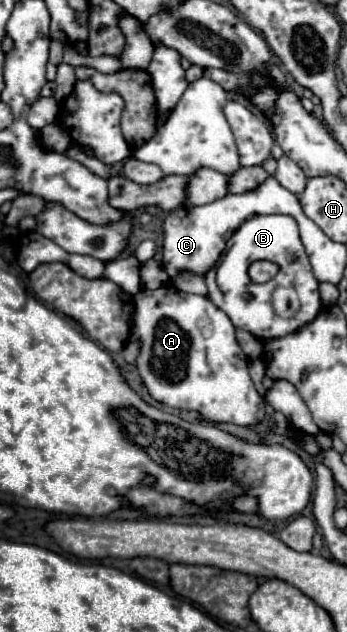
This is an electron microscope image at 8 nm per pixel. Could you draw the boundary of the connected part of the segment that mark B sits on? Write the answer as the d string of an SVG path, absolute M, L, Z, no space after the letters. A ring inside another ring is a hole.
M254 215L254 217L246 219L234 231L234 235L228 239L228 245L230 247L228 247L226 255L220 255L216 267L206 271L204 279L208 285L208 299L230 317L230 321L236 329L244 329L244 331L252 333L256 339L268 341L268 339L286 337L316 317L316 313L320 311L318 281L312 275L312 265L308 263L308 255L304 251L304 245L300 243L298 227L292 217ZM258 259L266 259L266 261L272 261L278 265L276 277L262 285L256 285L248 279L248 265ZM278 285L294 287L300 297L300 311L290 319L278 317L274 313L274 307L268 307L272 291Z

